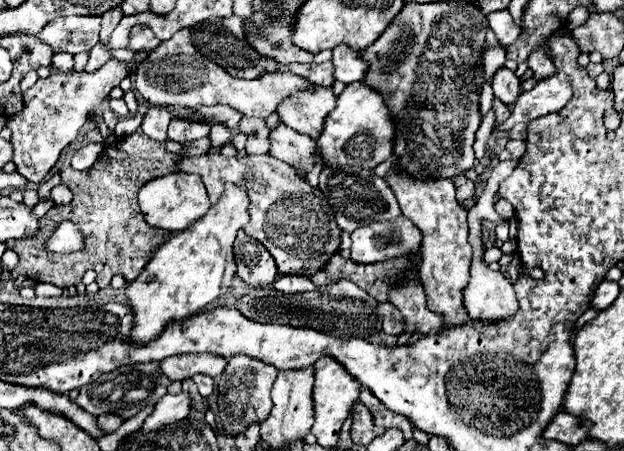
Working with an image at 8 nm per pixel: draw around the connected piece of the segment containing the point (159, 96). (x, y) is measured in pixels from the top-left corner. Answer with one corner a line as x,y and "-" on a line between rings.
188,28
178,30
168,42
162,42
156,50
152,50
136,66
132,80
138,86
138,94
156,106
194,108
198,104
204,104
204,106
228,104
230,108
236,108
244,116
258,116
258,118
270,116
276,110
276,106
280,104
280,100
284,100
292,92
310,88
310,84
304,78
300,78
292,72
272,72
272,74
264,74
256,80
228,76
228,72
224,72
224,68
220,68
218,64
210,62
206,56
196,52
196,48
190,42

